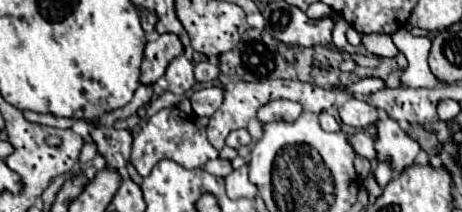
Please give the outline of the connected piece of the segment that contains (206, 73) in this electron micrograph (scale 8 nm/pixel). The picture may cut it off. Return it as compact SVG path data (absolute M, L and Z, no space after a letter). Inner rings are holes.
M200 62L194 66L194 76L198 82L212 82L218 78L218 74L220 74L218 66L212 66L210 62Z

